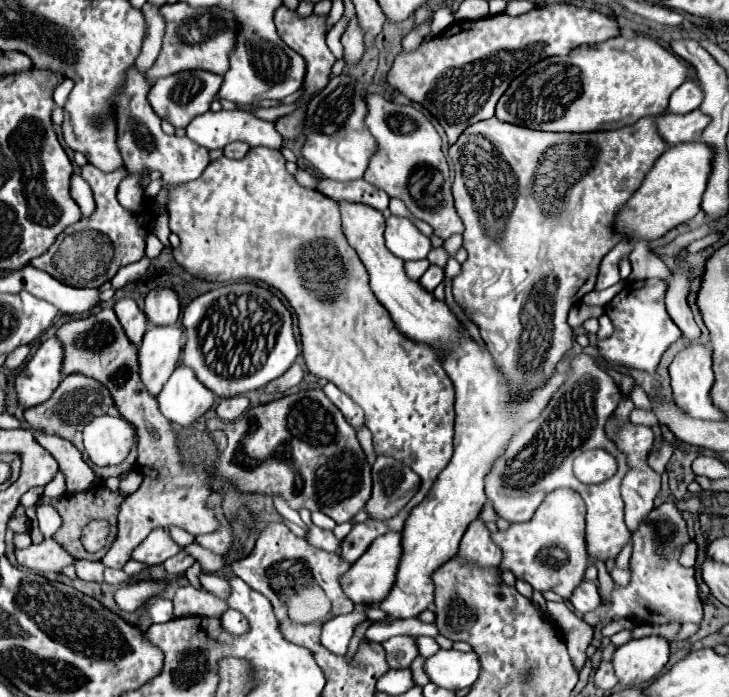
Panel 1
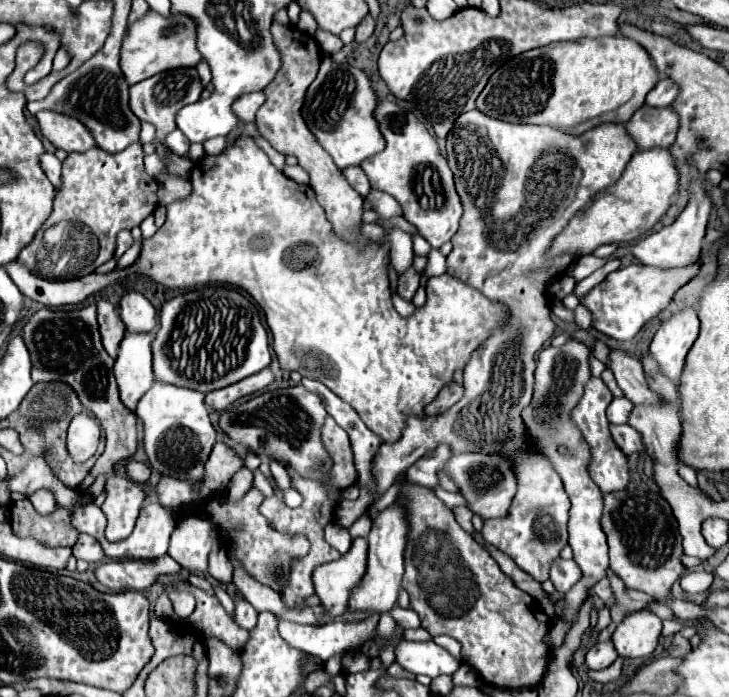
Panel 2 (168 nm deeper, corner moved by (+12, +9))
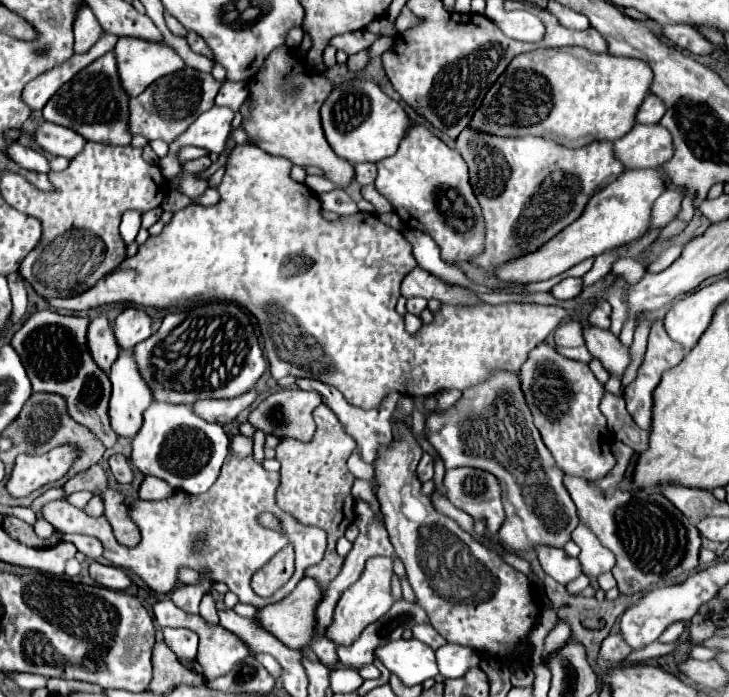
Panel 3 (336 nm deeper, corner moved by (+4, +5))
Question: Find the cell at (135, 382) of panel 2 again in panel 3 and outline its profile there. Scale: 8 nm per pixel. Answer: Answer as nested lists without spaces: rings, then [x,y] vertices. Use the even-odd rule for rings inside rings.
[[[122,350],[110,370],[110,420],[118,436],[134,436],[142,426],[142,412],[150,406],[152,390],[142,378],[132,350]]]

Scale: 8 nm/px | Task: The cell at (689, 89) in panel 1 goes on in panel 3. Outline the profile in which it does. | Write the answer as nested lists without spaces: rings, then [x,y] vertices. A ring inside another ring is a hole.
[[[650,96],[648,100],[642,102],[640,106],[640,114],[638,114],[638,124],[656,124],[662,120],[662,116],[666,114],[666,106],[658,96]]]

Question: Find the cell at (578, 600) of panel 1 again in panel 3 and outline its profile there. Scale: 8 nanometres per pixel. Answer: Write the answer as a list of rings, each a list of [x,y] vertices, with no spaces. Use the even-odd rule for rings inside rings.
[[[540,548],[540,550],[536,550],[536,554],[538,554],[538,560],[540,560],[544,572],[564,586],[582,574],[578,558],[570,558],[560,548]]]

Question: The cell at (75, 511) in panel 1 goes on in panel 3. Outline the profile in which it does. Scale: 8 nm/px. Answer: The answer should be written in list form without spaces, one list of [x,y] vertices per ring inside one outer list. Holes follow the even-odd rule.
[[[4,516],[4,522],[2,522],[2,528],[18,542],[26,544],[26,546],[32,546],[32,548],[52,548],[56,544],[62,542],[64,534],[54,530],[54,534],[50,538],[38,538],[36,532],[34,532],[34,526],[26,524],[24,520],[16,518],[16,516]]]

